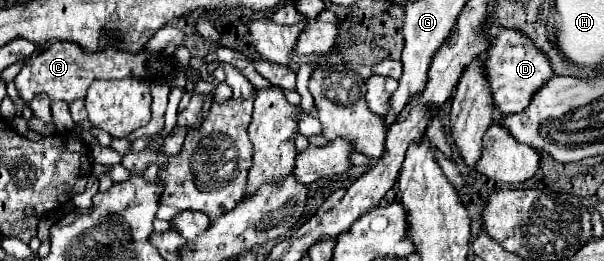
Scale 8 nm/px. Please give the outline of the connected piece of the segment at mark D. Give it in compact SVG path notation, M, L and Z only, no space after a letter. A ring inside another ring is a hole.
M490 24L488 34L492 38L492 44L486 50L484 66L486 66L488 80L492 84L494 104L498 106L498 110L502 114L522 112L530 104L532 96L554 76L552 62L528 38L528 34L524 34L518 28L506 28L506 26L500 26L500 24Z

